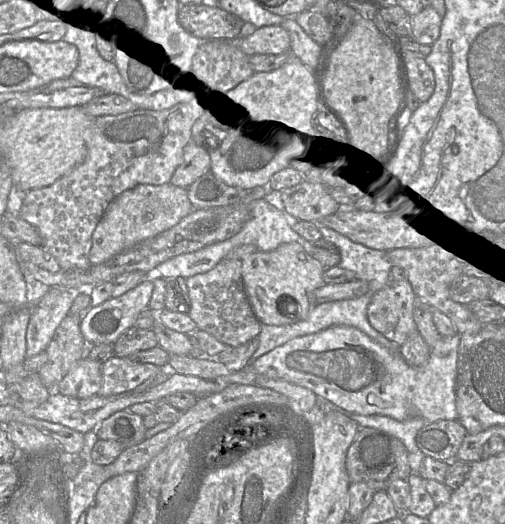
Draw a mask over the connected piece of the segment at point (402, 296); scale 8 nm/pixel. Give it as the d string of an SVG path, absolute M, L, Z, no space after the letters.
M409 280L392 282L373 295L367 309L368 320L374 329L401 347L417 330L415 301Z

